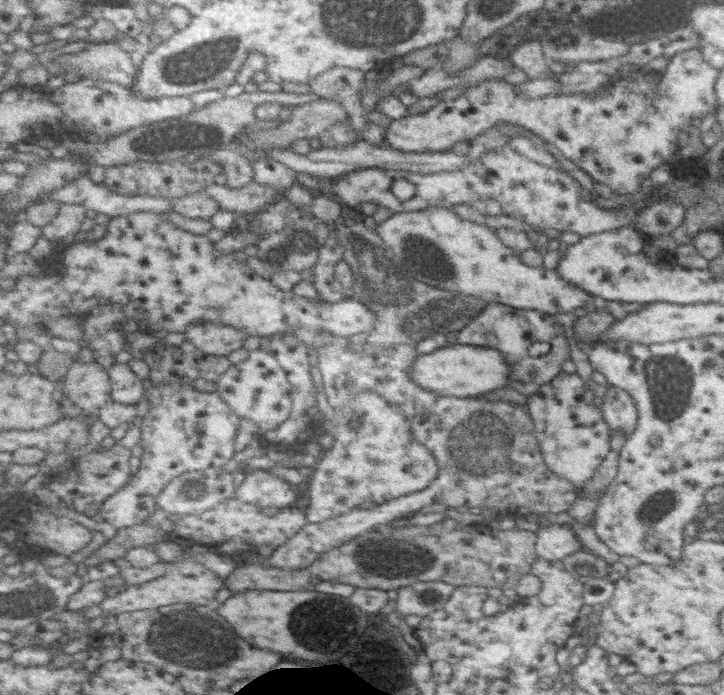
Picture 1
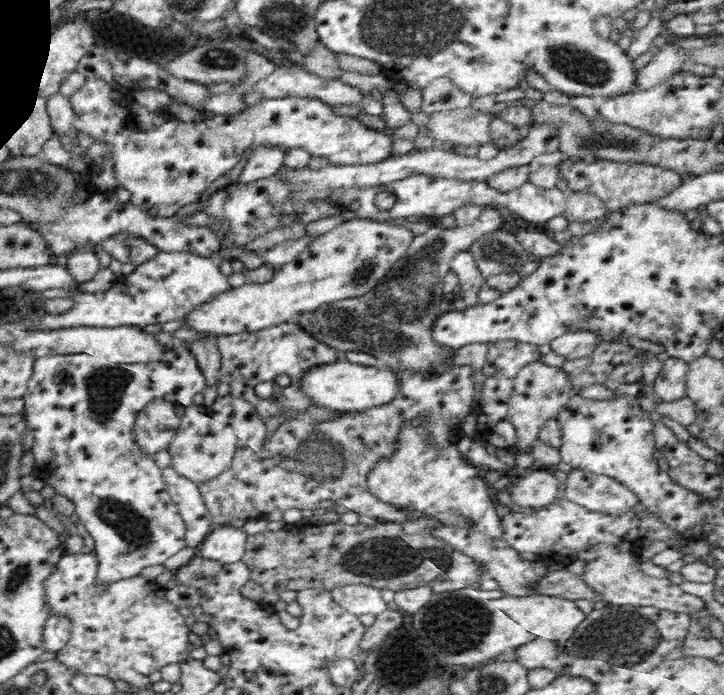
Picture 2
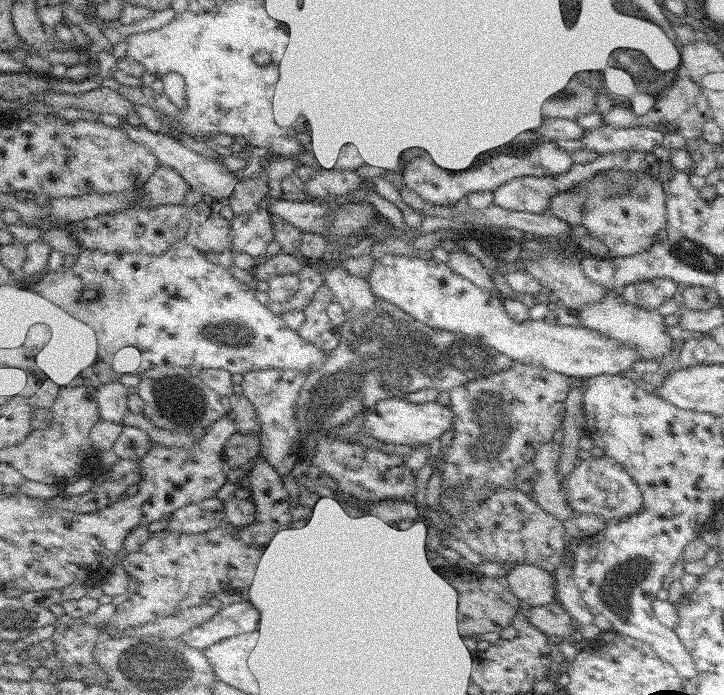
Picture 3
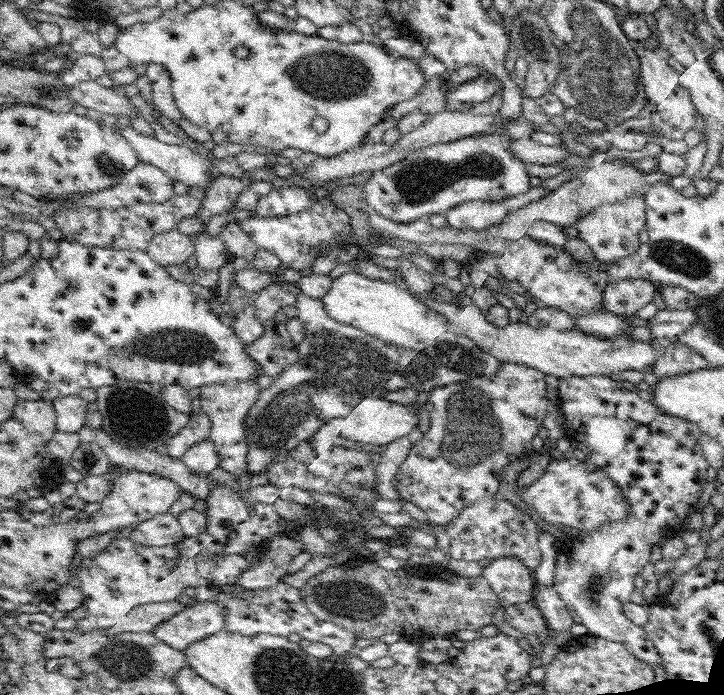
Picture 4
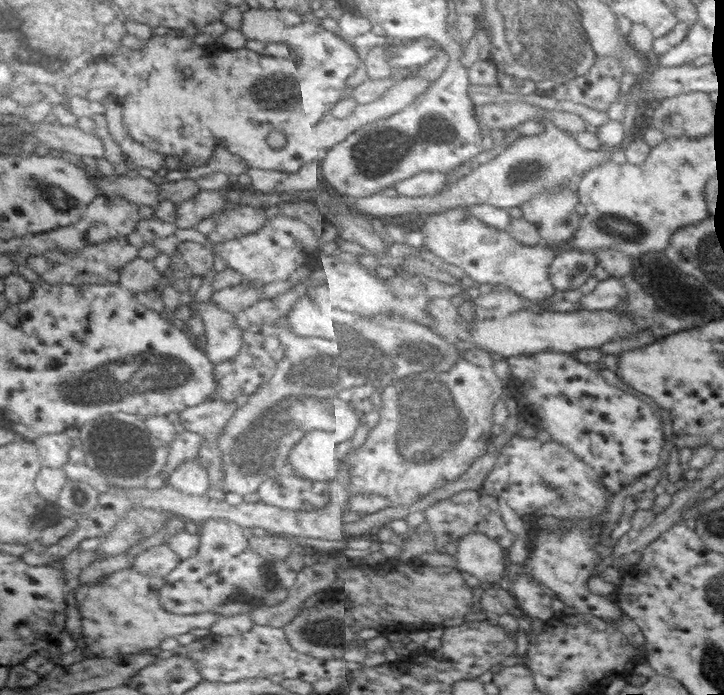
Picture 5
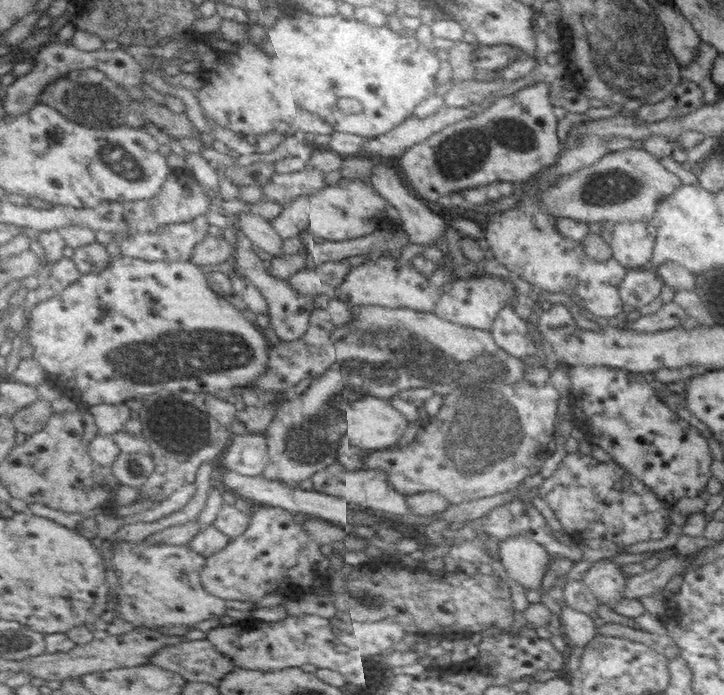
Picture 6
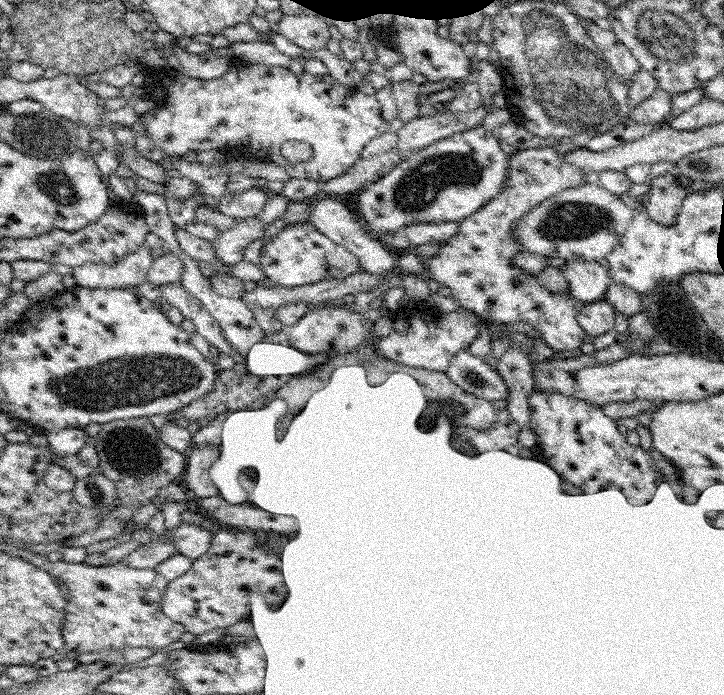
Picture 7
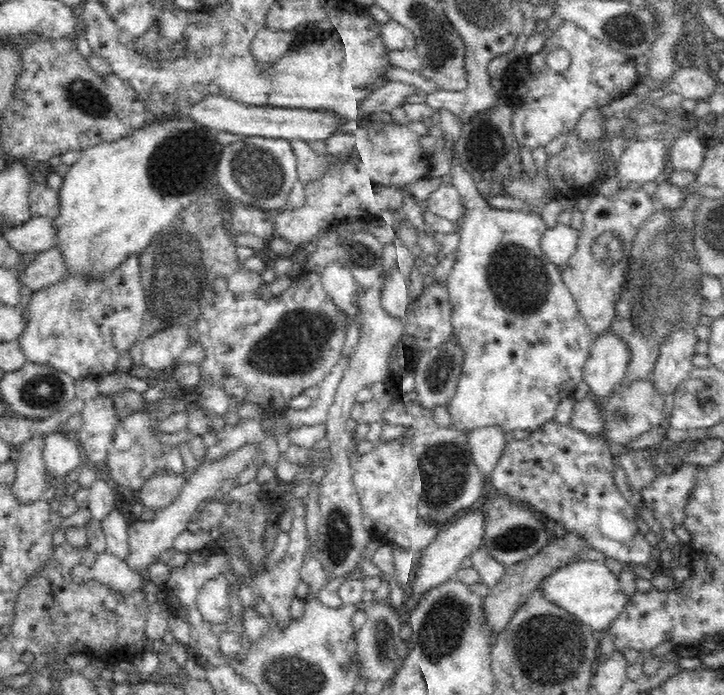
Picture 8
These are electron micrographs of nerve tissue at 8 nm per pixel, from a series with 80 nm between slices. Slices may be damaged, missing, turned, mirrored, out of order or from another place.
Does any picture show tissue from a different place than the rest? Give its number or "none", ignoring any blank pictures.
8

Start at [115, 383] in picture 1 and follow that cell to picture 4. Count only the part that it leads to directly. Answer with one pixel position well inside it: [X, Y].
[72, 412]

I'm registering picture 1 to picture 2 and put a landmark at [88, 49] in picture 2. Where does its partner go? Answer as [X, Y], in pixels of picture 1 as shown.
[694, 24]

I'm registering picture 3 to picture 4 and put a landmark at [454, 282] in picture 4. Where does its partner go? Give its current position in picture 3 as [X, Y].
[497, 262]

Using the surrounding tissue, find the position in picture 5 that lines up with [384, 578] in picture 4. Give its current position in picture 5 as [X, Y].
[355, 575]

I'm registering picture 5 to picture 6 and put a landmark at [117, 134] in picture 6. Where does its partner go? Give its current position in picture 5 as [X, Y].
[39, 162]

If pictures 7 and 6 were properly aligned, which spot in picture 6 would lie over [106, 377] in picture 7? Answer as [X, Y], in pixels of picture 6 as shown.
[155, 351]

